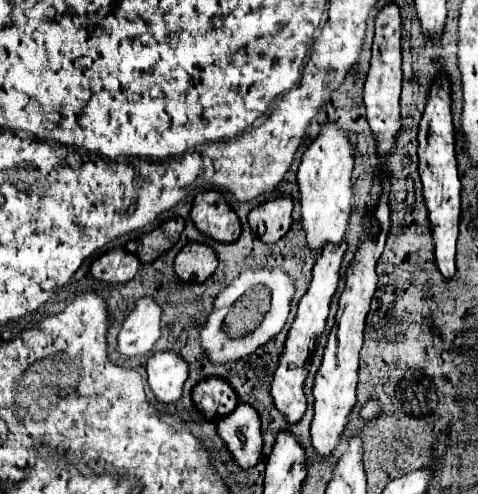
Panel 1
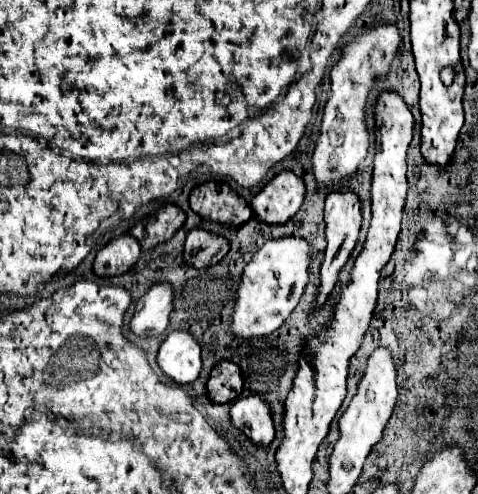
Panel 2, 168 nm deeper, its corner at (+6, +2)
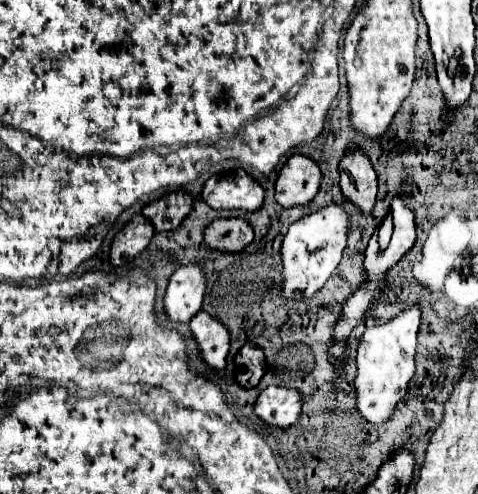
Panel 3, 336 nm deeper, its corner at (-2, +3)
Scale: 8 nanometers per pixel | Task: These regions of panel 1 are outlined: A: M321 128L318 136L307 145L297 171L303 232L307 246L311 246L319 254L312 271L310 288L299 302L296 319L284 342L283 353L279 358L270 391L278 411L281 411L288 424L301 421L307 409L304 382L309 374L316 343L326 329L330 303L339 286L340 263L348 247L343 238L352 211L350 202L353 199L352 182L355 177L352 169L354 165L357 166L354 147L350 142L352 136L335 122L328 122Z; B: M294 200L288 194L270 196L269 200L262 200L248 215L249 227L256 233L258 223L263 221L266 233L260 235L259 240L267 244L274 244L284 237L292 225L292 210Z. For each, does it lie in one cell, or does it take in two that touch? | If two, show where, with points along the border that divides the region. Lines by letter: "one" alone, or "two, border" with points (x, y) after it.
A: two, border (343, 240), (338, 243), (328, 242), (318, 252)
B: one

